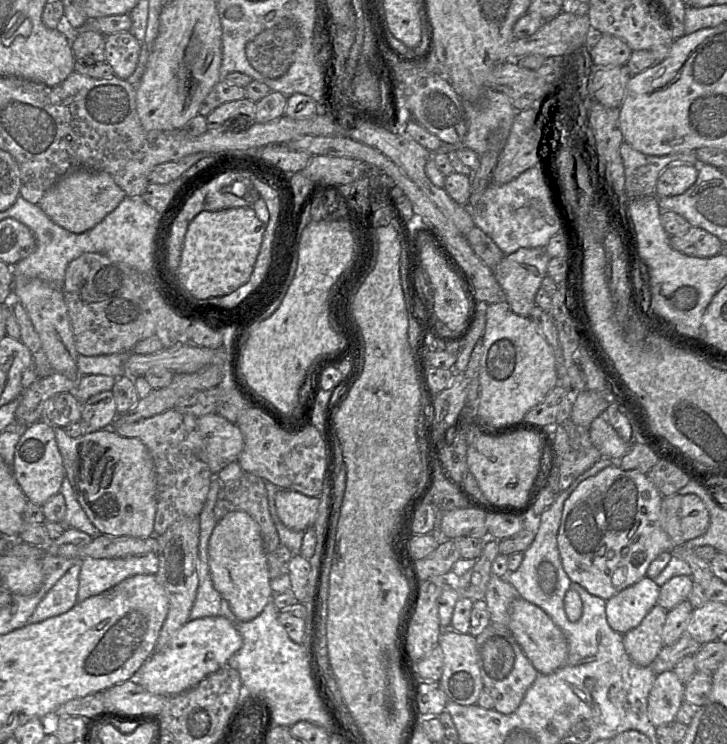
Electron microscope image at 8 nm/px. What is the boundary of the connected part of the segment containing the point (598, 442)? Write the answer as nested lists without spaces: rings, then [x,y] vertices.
[[[598,416],[592,421],[589,426],[589,435],[592,444],[603,458],[619,460],[632,445],[622,440],[604,416]]]

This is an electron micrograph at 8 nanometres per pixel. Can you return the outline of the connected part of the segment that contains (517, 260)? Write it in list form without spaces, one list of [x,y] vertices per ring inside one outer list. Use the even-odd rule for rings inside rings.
[[[546,247],[521,248],[506,255],[493,268],[493,274],[506,295],[506,302],[517,315],[530,317],[550,259]]]

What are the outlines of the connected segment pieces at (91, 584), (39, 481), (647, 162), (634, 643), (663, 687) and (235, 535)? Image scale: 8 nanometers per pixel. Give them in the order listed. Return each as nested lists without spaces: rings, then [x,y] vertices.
[[[155,552],[123,558],[84,558],[81,560],[77,603],[101,594],[130,576],[155,575],[158,568],[159,559]]]
[[[42,419],[26,429],[15,447],[13,473],[28,501],[39,506],[60,492],[66,475],[53,425]]]
[[[623,141],[620,154],[625,172],[625,189],[629,200],[652,196],[661,172],[670,166],[693,165],[701,163],[696,151],[688,151],[666,156],[651,156],[643,154]]]
[[[656,604],[634,629],[623,635],[629,658],[641,667],[650,666],[662,650],[662,628],[668,611]]]
[[[673,670],[657,675],[648,696],[648,716],[654,726],[671,725],[684,702],[685,684]]]
[[[245,511],[228,513],[212,531],[208,544],[208,564],[214,588],[225,599],[233,614],[241,621],[256,618],[270,600],[274,601],[274,592],[270,585],[270,570],[267,553],[259,524]]]

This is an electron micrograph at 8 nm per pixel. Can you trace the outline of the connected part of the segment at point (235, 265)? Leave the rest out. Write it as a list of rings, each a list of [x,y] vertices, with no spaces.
[[[253,206],[200,212],[190,223],[182,247],[176,281],[192,300],[205,300],[228,295],[245,285],[254,270],[265,225],[257,218]]]

